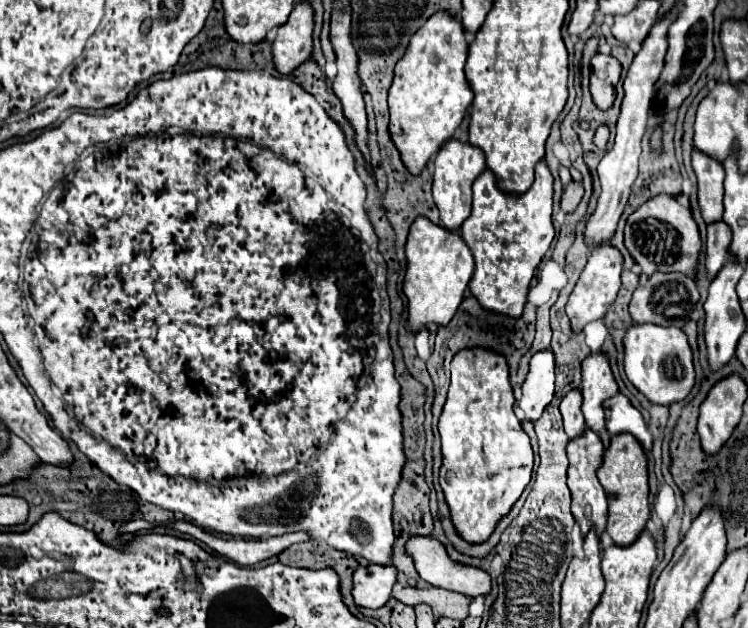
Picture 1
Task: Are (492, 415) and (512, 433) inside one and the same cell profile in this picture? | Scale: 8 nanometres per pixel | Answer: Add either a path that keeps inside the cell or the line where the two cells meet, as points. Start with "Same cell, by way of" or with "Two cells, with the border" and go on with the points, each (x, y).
Same cell, by way of (511, 434)

